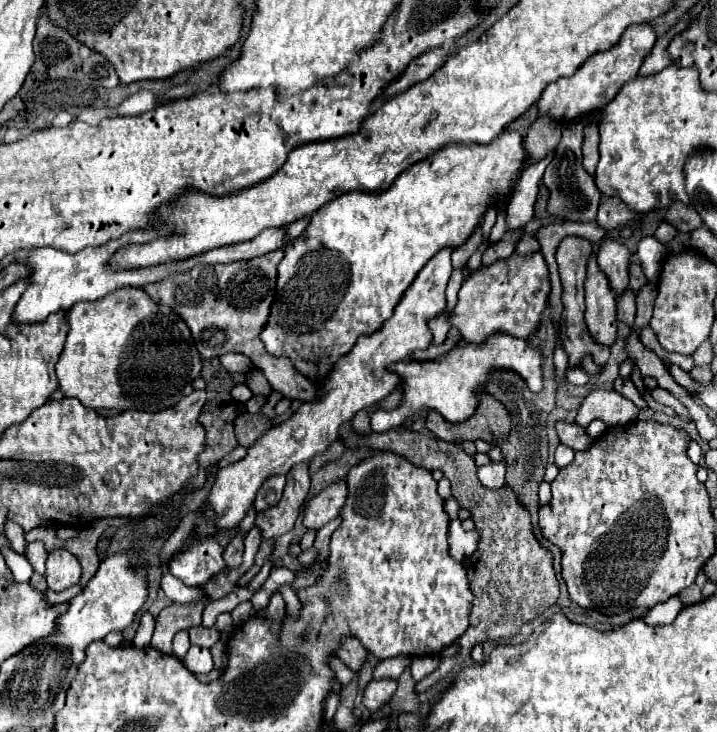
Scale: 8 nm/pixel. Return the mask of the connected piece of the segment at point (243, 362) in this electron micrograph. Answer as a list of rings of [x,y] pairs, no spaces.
[[[224,354],[224,356],[220,356],[220,362],[228,372],[246,374],[252,368],[252,362],[244,354]]]

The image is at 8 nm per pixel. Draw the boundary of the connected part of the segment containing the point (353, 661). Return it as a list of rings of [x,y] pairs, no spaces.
[[[346,638],[342,642],[342,646],[338,648],[336,654],[340,660],[344,660],[352,670],[360,670],[364,666],[364,662],[368,660],[368,650],[356,640],[356,638]]]

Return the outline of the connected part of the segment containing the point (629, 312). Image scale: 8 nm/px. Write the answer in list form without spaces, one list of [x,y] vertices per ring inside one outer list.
[[[630,289],[626,290],[616,302],[618,321],[624,322],[632,328],[636,316],[636,302],[633,292]]]

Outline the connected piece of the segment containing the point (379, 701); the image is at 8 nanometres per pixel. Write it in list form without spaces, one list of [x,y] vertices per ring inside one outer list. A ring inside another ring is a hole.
[[[372,678],[364,692],[364,706],[370,712],[378,712],[392,698],[396,688],[398,688],[398,684],[394,678],[380,678],[380,680]]]

